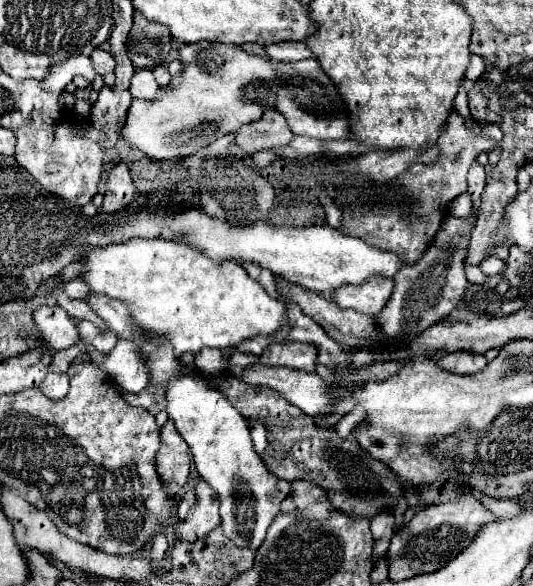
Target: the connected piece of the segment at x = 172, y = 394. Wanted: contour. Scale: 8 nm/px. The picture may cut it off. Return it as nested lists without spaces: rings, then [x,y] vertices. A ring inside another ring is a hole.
[[[89,293],[83,301],[99,315],[105,327],[117,335],[117,339],[127,339],[135,343],[139,351],[147,355],[145,365],[149,369],[149,383],[165,387],[165,411],[169,419],[187,441],[199,477],[205,479],[219,495],[221,525],[225,529],[225,535],[229,535],[233,543],[253,547],[255,551],[257,545],[263,543],[265,531],[273,517],[279,513],[279,503],[285,499],[291,485],[277,485],[279,479],[267,471],[265,463],[253,451],[249,427],[243,415],[225,399],[223,393],[209,387],[197,375],[181,371],[181,363],[175,357],[169,339],[161,335],[149,335],[139,323],[135,323],[125,301],[111,299],[101,293]]]

